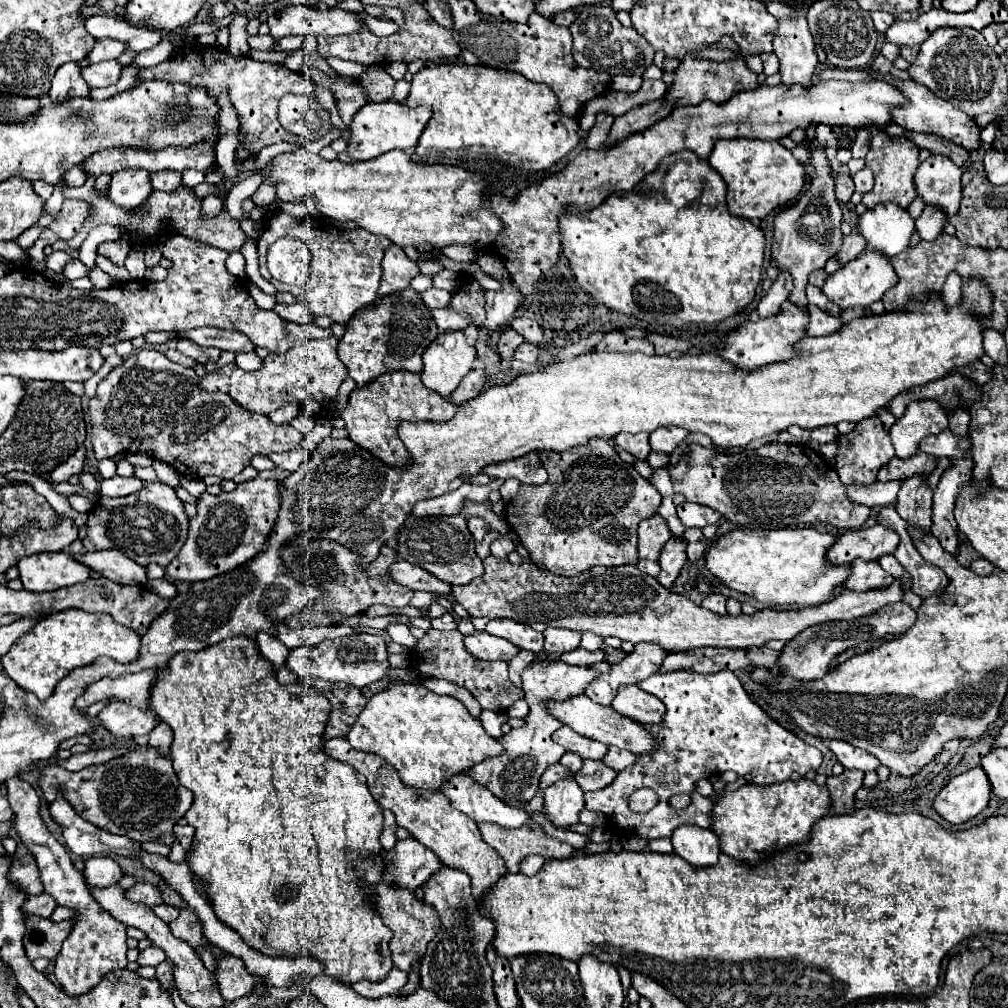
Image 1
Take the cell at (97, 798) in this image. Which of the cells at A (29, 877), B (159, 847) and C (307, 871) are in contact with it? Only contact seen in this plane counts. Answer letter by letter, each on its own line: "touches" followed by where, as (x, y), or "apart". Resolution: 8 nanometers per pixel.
A: apart
B: touches (157, 839)
C: touches (181, 785)

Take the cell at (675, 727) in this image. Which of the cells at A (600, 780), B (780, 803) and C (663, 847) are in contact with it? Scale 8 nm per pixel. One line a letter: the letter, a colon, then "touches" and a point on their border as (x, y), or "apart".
A: touches (603, 787)
B: touches (779, 781)
C: touches (659, 837)

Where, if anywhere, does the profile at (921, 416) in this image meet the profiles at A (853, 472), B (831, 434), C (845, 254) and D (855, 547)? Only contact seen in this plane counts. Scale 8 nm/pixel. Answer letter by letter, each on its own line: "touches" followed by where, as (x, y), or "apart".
A: touches (892, 444)
B: apart
C: apart
D: apart

